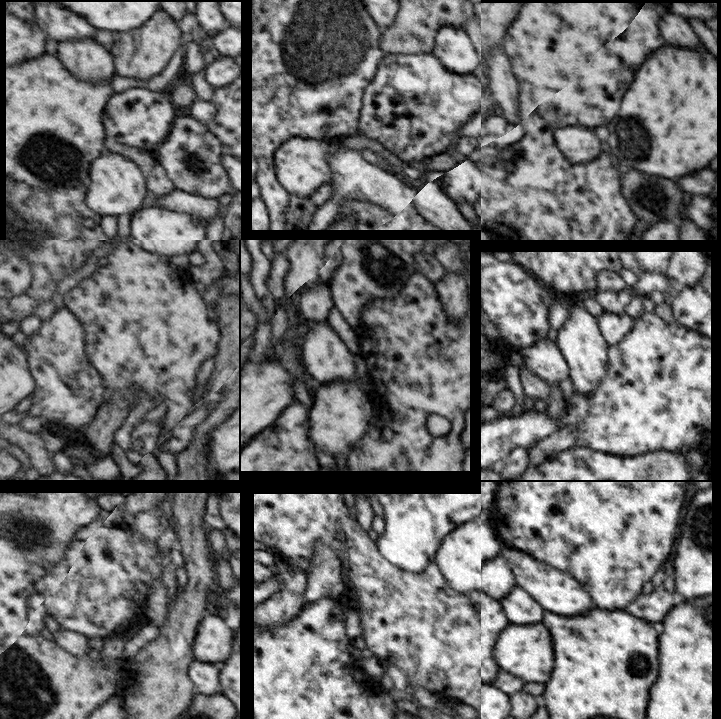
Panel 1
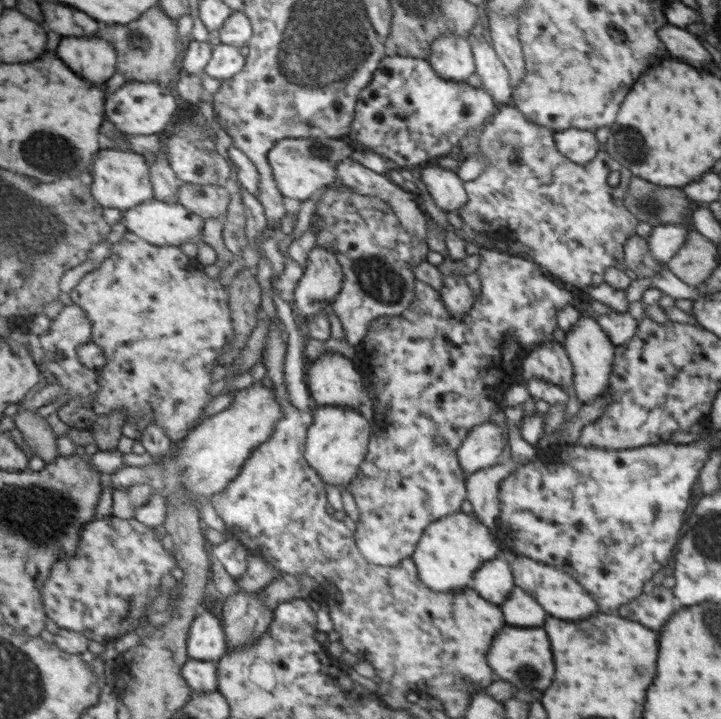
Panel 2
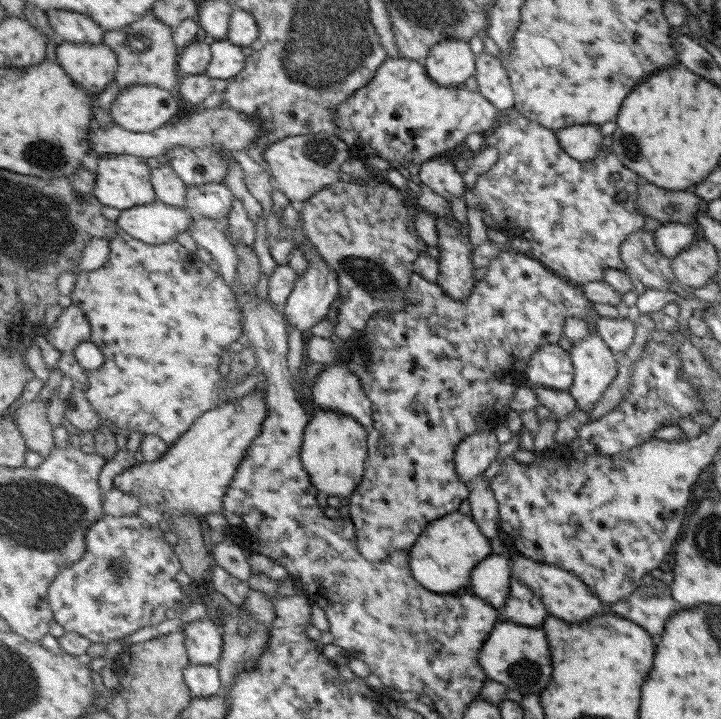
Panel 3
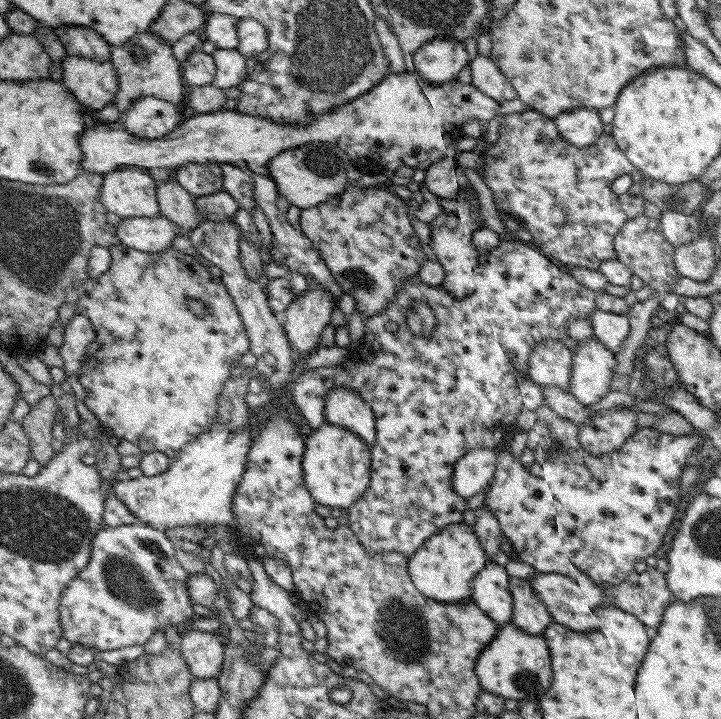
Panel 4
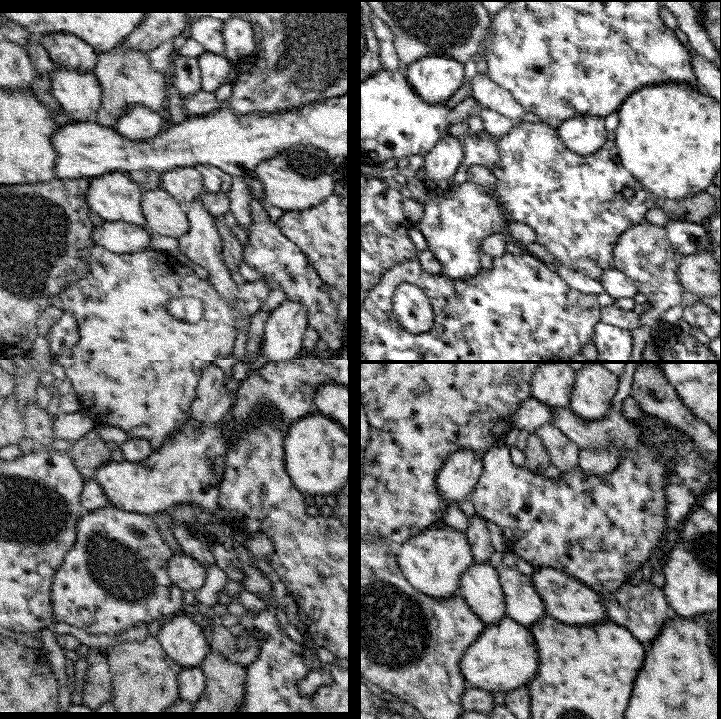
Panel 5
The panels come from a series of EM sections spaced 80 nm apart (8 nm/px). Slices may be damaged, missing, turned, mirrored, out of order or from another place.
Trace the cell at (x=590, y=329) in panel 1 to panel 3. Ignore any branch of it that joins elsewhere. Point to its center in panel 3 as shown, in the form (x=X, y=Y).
(x=596, y=367)

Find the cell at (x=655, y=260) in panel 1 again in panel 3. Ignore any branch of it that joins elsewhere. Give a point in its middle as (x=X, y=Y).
(x=671, y=239)

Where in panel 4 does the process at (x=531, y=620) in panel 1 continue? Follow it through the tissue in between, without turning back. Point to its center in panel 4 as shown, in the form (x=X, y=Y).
(x=533, y=615)

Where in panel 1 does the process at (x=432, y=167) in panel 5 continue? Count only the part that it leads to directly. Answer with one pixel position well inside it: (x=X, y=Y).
(x=460, y=177)

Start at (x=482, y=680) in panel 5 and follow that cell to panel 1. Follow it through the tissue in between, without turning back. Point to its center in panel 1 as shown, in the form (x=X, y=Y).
(x=529, y=652)

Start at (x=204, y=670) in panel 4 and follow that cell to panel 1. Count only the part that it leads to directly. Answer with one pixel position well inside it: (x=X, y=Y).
(x=215, y=644)

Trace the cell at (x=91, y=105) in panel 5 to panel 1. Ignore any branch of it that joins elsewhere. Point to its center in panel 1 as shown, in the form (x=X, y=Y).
(x=93, y=63)

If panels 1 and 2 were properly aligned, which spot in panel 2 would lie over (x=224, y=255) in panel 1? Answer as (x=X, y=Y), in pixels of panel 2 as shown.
(x=234, y=248)

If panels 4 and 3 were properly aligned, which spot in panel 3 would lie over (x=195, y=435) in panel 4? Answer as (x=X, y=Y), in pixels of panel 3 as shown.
(x=192, y=426)

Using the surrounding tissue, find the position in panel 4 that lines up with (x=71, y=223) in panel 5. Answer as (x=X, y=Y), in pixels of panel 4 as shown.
(x=88, y=220)

